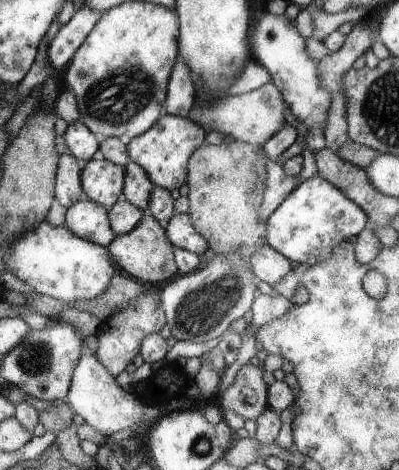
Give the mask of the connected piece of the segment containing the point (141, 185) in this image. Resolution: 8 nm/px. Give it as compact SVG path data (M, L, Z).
M130 161L124 167L124 170L127 174L124 179L124 191L121 197L126 199L130 204L137 206L141 211L146 212L151 192L155 188L154 185L147 177L145 170L139 164L135 164L135 162Z

